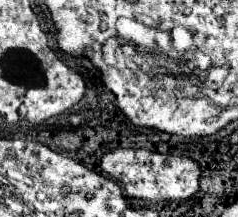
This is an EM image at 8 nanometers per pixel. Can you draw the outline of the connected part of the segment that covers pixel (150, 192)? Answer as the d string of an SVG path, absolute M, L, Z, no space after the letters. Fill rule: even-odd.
M115 149L103 155L101 169L123 183L125 193L129 197L139 197L147 201L163 201L163 199L189 199L199 189L199 165L183 155L161 155L145 149Z

